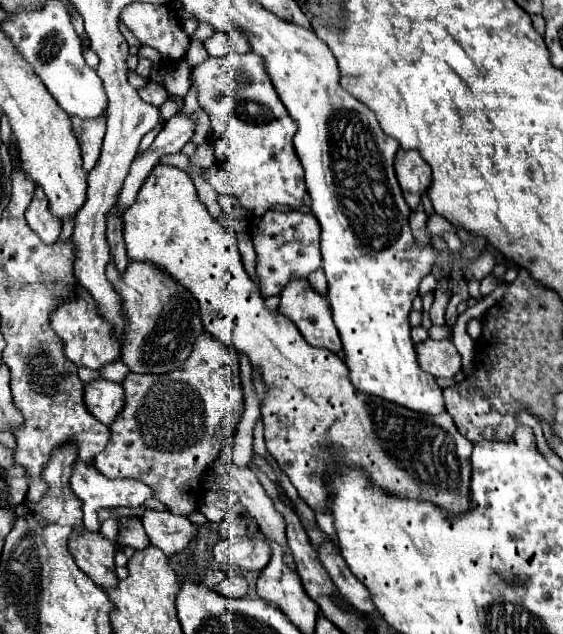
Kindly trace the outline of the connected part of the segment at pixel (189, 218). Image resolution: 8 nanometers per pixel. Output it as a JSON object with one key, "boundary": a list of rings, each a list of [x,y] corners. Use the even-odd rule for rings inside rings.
{"boundary":[[[166,164],[154,168],[152,176],[148,176],[144,182],[144,188],[140,188],[136,202],[122,218],[128,258],[142,262],[146,260],[182,284],[198,300],[204,330],[236,354],[246,354],[252,368],[260,372],[266,386],[266,396],[260,404],[266,448],[278,462],[280,470],[290,478],[298,490],[298,496],[314,512],[330,512],[332,504],[330,486],[326,484],[328,460],[322,458],[322,450],[328,446],[340,450],[338,458],[348,468],[362,470],[372,484],[396,498],[432,502],[448,516],[464,514],[472,508],[470,454],[474,444],[456,432],[448,412],[442,412],[440,416],[426,416],[396,404],[388,404],[378,396],[358,392],[348,380],[346,364],[336,354],[326,348],[310,346],[288,316],[268,310],[258,284],[244,270],[234,236],[208,214],[206,206],[198,200],[192,178],[184,170]]]}

